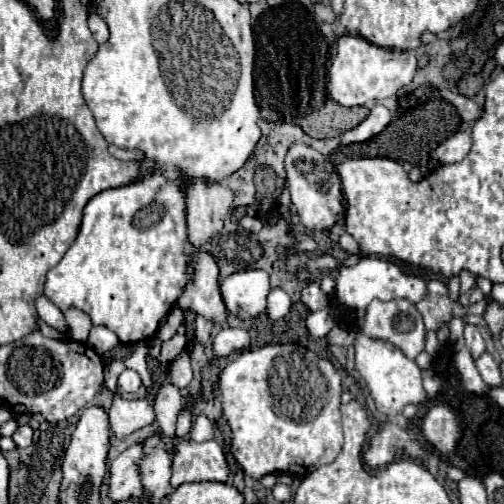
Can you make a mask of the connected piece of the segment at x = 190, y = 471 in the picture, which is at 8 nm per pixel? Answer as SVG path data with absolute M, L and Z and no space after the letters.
M178 439L176 453L172 457L172 487L192 481L229 480L229 467L222 447L212 439L196 443L192 439Z

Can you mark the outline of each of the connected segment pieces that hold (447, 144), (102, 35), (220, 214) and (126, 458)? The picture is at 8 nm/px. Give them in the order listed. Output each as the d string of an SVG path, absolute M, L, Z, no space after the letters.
M460 131L456 135L452 135L450 139L446 139L442 145L438 145L438 149L434 151L432 157L436 157L434 161L440 165L448 165L448 163L458 163L462 161L468 151L470 151L470 135L466 131Z
M96 13L90 15L90 31L92 31L92 35L94 35L94 39L96 39L98 43L106 43L106 41L108 41L108 25L106 25L106 21L104 21L100 15L96 15Z
M188 181L186 187L186 221L188 221L188 235L192 245L202 247L214 235L222 231L224 215L232 205L232 191L224 187L224 183L202 183L202 181Z
M136 443L110 463L110 487L108 487L110 501L122 501L132 495L136 495L136 497L142 495L140 475L138 475L138 467L136 467L136 461L142 455L144 455L142 443Z

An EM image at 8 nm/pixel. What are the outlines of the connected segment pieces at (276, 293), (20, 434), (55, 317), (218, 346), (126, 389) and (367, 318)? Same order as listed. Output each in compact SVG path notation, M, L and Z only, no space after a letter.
M274 287L268 293L268 299L266 299L266 315L272 321L278 321L278 319L282 319L290 311L290 305L292 305L292 301L286 295L286 291L282 291L280 287Z
M20 425L16 429L16 433L12 435L12 439L16 441L18 447L28 447L32 443L32 427L30 425Z
M40 297L40 299L36 301L36 309L38 309L38 315L40 315L40 319L42 319L44 323L52 325L52 327L58 329L60 333L66 331L66 319L64 319L62 311L60 311L52 301L48 301L46 297Z
M224 327L216 337L214 337L214 345L212 351L216 357L226 357L234 351L240 351L244 347L250 345L250 333L244 329L232 329L232 327Z
M126 369L124 375L118 377L118 393L120 393L120 395L134 393L134 391L140 389L140 385L142 385L142 379L140 379L140 375L138 375L136 371L132 371L132 369Z
M374 299L368 307L362 319L356 321L356 327L372 337L372 339L382 339L382 341L390 341L394 347L398 347L406 357L416 359L418 353L424 351L424 323L422 323L422 315L416 311L414 303L410 303L408 299L392 299L392 301L380 301Z

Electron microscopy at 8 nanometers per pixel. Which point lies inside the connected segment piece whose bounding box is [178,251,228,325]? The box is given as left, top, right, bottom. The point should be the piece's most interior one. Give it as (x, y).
(202, 296)

